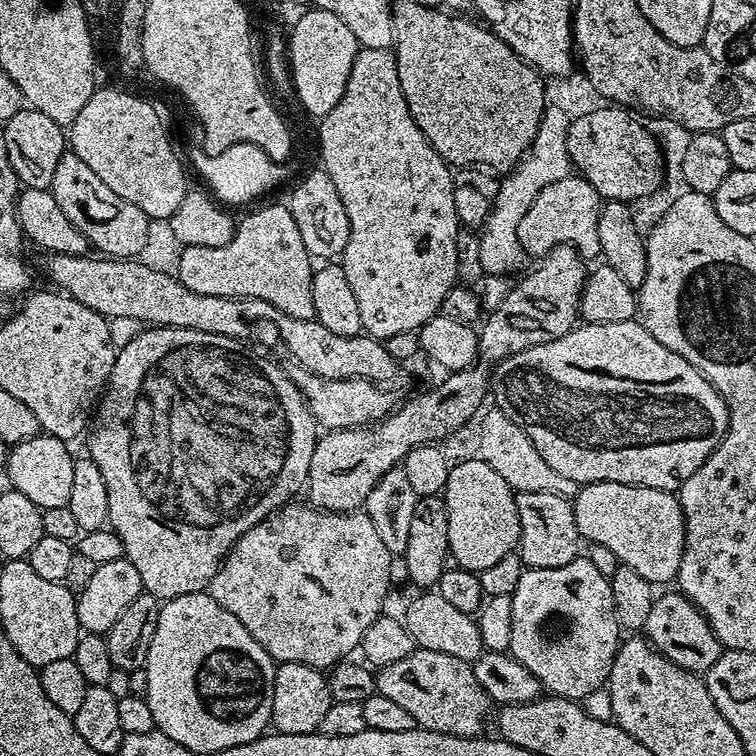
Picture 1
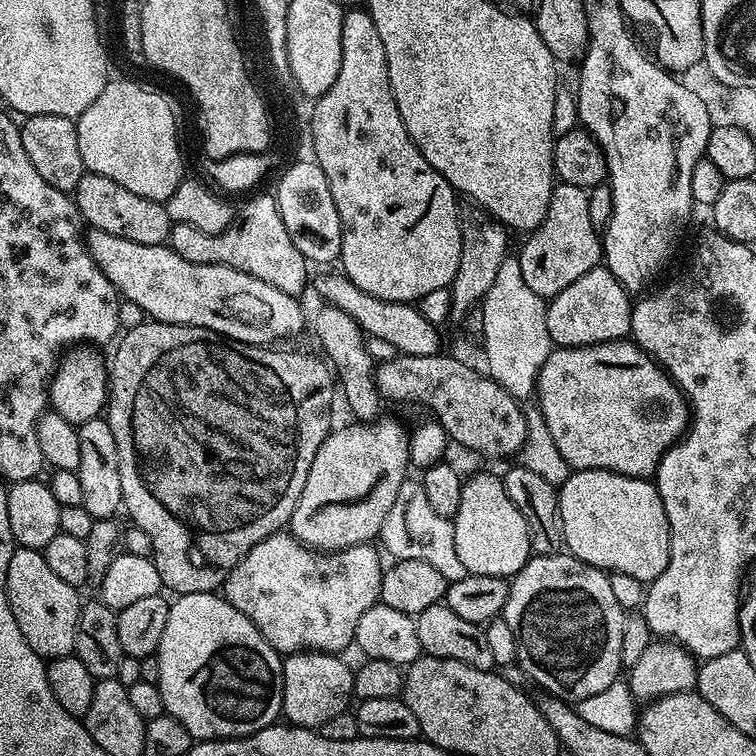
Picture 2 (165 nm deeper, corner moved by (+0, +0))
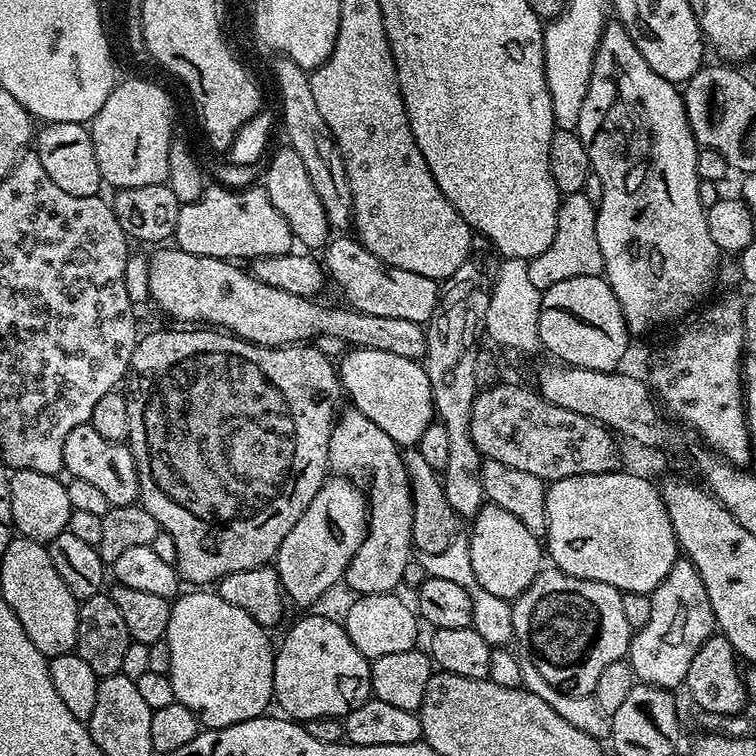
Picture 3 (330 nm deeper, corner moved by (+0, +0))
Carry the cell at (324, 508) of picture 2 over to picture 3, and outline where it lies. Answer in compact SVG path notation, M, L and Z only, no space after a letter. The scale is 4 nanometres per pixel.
M333 475L325 479L323 486L314 494L314 502L306 506L302 518L294 522L290 534L278 546L274 567L283 595L292 600L300 610L308 610L332 587L343 581L344 572L350 566L358 546L368 533L368 497L355 479Z

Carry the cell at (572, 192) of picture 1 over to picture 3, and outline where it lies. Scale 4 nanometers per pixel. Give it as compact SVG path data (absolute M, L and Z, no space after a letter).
M583 192L564 196L558 210L558 226L554 230L554 242L534 259L527 261L530 280L540 293L554 286L554 282L566 282L566 278L586 278L603 273L604 259L598 246L598 226L596 225L597 205L590 202Z

